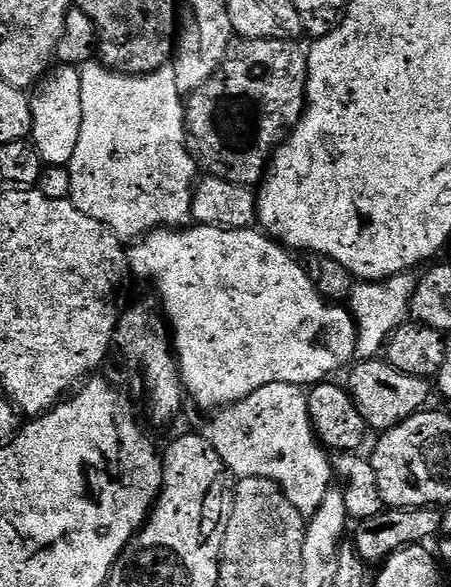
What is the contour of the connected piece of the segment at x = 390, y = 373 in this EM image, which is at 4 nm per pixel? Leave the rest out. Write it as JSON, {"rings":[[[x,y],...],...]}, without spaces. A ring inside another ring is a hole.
{"rings":[[[362,359],[362,362],[350,373],[348,392],[358,406],[358,411],[363,422],[366,421],[377,431],[385,431],[396,427],[404,419],[423,408],[422,405],[432,393],[432,385],[427,378],[412,373],[405,373],[392,367],[385,359]]]}

